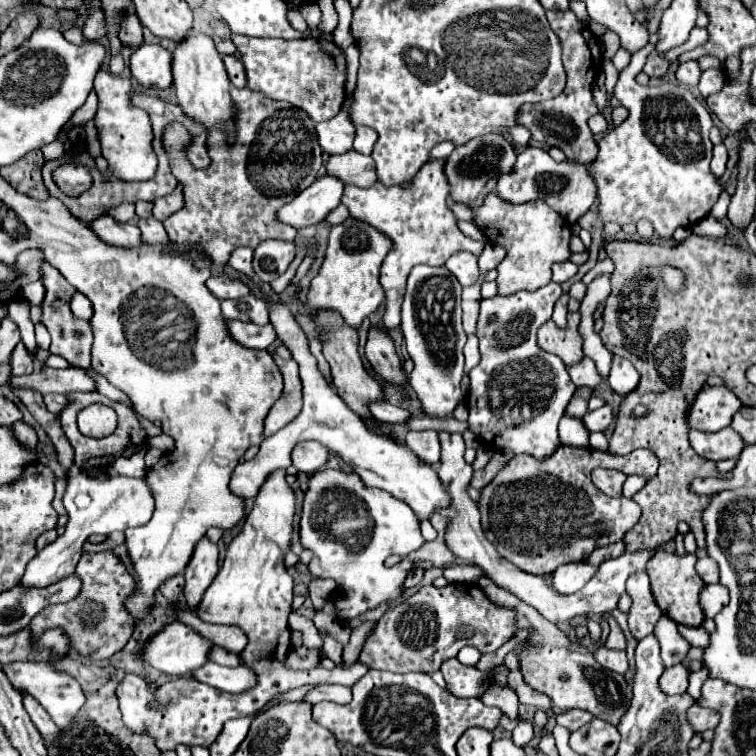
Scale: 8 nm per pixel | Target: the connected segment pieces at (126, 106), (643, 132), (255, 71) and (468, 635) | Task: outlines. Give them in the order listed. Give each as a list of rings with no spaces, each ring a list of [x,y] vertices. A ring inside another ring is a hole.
[[[99,71],[95,77],[95,93],[99,99],[99,109],[95,115],[97,137],[101,143],[101,157],[107,159],[111,175],[121,181],[147,181],[157,173],[157,157],[151,149],[151,119],[145,109],[131,105],[131,81]]]
[[[648,43],[632,55],[629,67],[619,73],[615,97],[621,101],[623,107],[629,109],[629,117],[619,127],[613,127],[599,141],[599,153],[591,163],[589,171],[597,183],[601,221],[635,225],[639,219],[649,219],[655,227],[655,233],[659,233],[661,237],[671,237],[677,227],[689,227],[695,221],[703,219],[719,199],[723,187],[709,171],[713,149],[709,131],[713,127],[713,119],[707,107],[699,99],[695,99],[685,85],[679,85],[677,81],[663,79],[655,81],[655,85],[649,87],[641,87],[635,81],[635,75],[642,71],[648,55],[654,48],[654,44]]]
[[[231,35],[233,43],[237,45],[239,53],[243,55],[243,65],[247,73],[247,87],[263,93],[265,97],[273,97],[273,101],[287,101],[289,105],[295,105],[297,109],[303,109],[315,123],[329,121],[339,113],[343,101],[345,101],[345,79],[347,79],[347,61],[345,53],[327,39],[257,39],[257,37],[243,37],[243,35]]]
[[[449,583],[445,587],[421,587],[413,597],[403,603],[393,605],[375,625],[373,633],[365,641],[365,647],[359,655],[359,661],[369,665],[371,669],[387,669],[393,673],[409,673],[409,671],[437,671],[443,661],[457,657],[459,649],[471,645],[481,653],[493,653],[501,645],[505,645],[515,633],[515,609],[507,609],[495,605],[477,585],[471,583]]]

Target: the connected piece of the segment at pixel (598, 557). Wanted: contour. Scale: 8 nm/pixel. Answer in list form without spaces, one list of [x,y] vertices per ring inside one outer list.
[[[617,541],[617,543],[611,543],[611,545],[605,545],[605,547],[599,547],[599,549],[593,549],[591,557],[587,557],[587,563],[591,565],[601,565],[603,561],[607,559],[613,559],[613,557],[619,557],[625,553],[625,545],[623,541]]]

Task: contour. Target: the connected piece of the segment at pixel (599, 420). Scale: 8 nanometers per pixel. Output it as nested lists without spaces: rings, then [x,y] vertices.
[[[603,405],[597,411],[587,411],[583,417],[583,423],[587,427],[587,431],[603,431],[613,423],[613,411],[609,405]]]

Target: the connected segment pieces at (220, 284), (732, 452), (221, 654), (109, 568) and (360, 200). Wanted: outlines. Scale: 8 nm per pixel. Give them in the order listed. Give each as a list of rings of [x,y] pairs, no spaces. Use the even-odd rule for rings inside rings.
[[[211,275],[207,279],[207,289],[219,299],[219,301],[225,301],[225,299],[239,299],[239,297],[245,297],[249,295],[249,289],[235,281],[235,279],[229,279],[225,275]]]
[[[721,429],[715,433],[703,433],[703,431],[689,431],[689,443],[695,449],[697,455],[711,461],[723,461],[723,459],[737,459],[741,449],[745,447],[743,439],[731,429]]]
[[[215,645],[211,647],[211,657],[209,659],[215,661],[215,663],[219,663],[219,665],[229,665],[229,667],[239,665],[237,655],[233,655],[233,653],[229,653],[229,651],[221,649],[221,647],[215,647]]]
[[[111,551],[83,553],[77,565],[77,575],[83,581],[81,593],[69,603],[43,609],[43,613],[31,621],[31,633],[43,633],[43,629],[63,629],[71,641],[71,649],[79,655],[97,661],[109,659],[123,649],[135,629],[135,621],[131,621],[131,615],[125,611],[125,599],[131,595],[131,589],[135,589],[135,581],[123,561]]]
[[[443,161],[425,163],[419,169],[419,173],[413,177],[409,187],[403,187],[403,185],[387,187],[387,185],[381,185],[379,181],[367,189],[361,189],[355,185],[345,187],[341,203],[347,205],[351,217],[377,227],[393,241],[393,249],[381,265],[381,285],[387,295],[383,321],[387,329],[393,329],[399,325],[403,289],[415,265],[441,267],[449,259],[449,255],[457,251],[471,251],[479,255],[485,247],[483,243],[473,241],[461,233],[461,229],[457,227],[457,217],[447,205],[447,193],[449,193],[449,185],[443,175]]]

